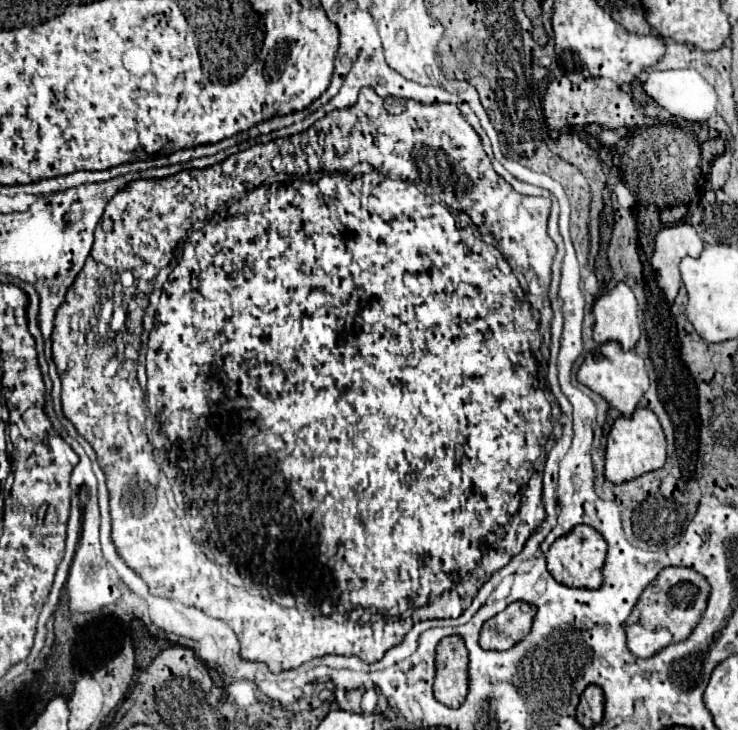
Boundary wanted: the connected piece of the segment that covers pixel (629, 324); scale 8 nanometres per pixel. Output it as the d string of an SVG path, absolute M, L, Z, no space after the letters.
M618 283L594 303L594 341L618 341L624 351L632 351L640 339L636 297L626 283Z

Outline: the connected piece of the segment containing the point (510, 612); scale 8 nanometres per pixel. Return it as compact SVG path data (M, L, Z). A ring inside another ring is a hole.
M516 601L508 605L502 613L484 623L480 633L482 649L510 649L516 643L524 641L532 631L532 621L536 615L536 607L526 601Z

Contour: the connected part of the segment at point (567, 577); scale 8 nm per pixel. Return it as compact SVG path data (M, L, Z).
M576 525L570 533L564 537L556 539L548 553L546 553L546 563L548 571L552 577L566 585L566 587L578 587L578 589L600 589L602 587L602 569L606 563L606 553L608 553L608 543L606 539L590 525Z

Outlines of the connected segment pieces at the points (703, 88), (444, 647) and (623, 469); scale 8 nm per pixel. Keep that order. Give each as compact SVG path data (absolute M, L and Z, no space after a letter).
M678 69L678 71L650 71L648 81L644 83L644 91L670 115L682 117L686 121L706 123L716 113L718 95L714 87L700 77L694 69Z
M460 635L444 637L436 647L436 699L448 707L460 707L468 695L468 649Z
M636 409L632 417L614 421L606 445L606 479L612 483L626 483L650 471L662 469L666 463L666 437L662 425L650 409Z

